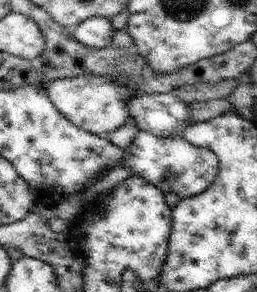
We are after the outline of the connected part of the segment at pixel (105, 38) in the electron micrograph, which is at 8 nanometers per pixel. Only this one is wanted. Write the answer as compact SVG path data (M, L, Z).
M91 16L79 26L72 28L73 38L89 48L103 48L111 45L114 35L113 22L107 17Z

